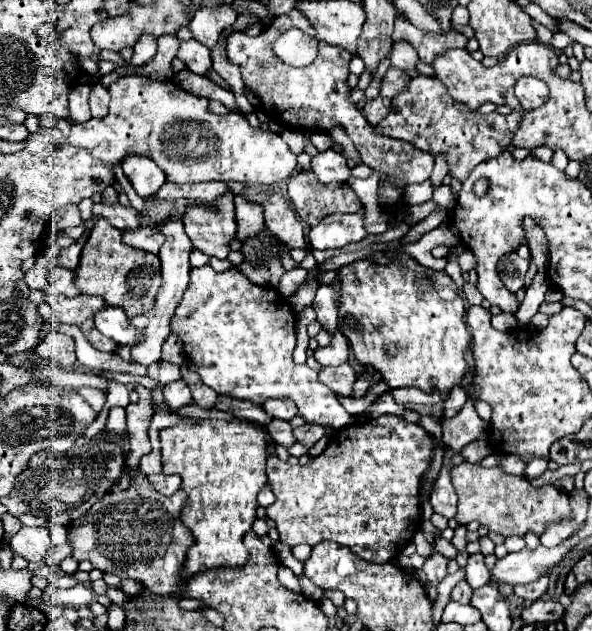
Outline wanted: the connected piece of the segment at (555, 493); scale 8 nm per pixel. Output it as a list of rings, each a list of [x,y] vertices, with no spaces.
[[[462,462],[452,468],[452,486],[458,494],[456,522],[468,524],[476,520],[480,526],[486,526],[490,532],[498,532],[502,536],[524,536],[528,530],[540,536],[548,522],[570,516],[566,492],[556,490],[552,484],[534,488],[524,476],[506,474],[498,466],[484,468],[480,464]]]

